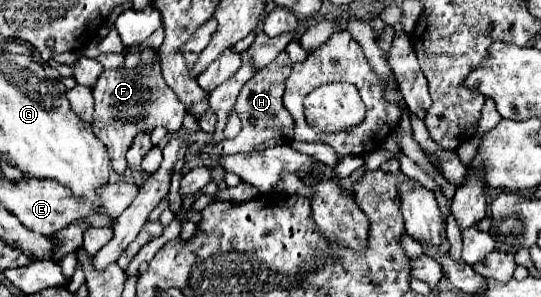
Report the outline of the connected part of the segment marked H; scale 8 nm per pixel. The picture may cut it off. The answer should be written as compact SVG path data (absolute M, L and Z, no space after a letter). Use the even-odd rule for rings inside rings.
M280 52L274 58L274 62L270 62L270 66L262 68L262 72L258 70L242 86L242 90L238 94L238 100L236 100L236 106L234 106L236 112L240 114L240 120L242 120L240 134L232 140L222 140L214 146L206 144L202 148L202 152L226 156L226 154L238 154L238 152L254 152L254 150L262 150L262 148L276 146L276 144L290 144L292 138L294 138L294 120L282 103L284 82L290 76L290 70L292 70L292 62L290 62L286 52Z

